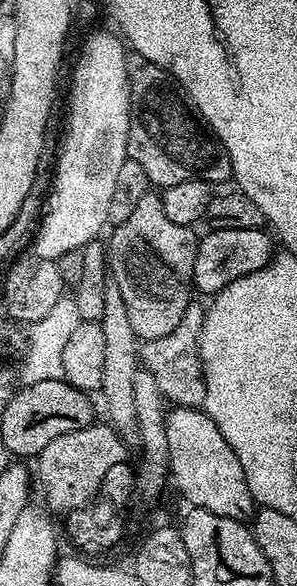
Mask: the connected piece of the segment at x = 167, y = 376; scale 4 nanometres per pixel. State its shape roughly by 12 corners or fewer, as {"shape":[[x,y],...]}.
{"shape":[[190,301],[167,336],[140,347],[140,365],[173,406],[204,407],[197,345],[204,305]]}

